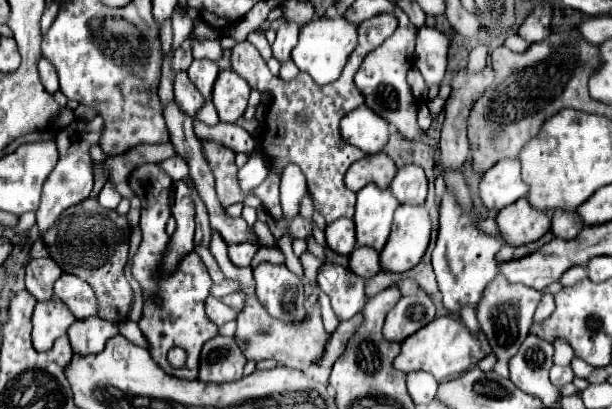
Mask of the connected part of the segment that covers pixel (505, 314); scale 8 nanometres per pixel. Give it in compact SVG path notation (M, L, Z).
M496 276L488 288L484 290L484 298L476 310L476 316L482 324L482 332L486 334L492 352L498 356L498 362L494 366L494 372L502 378L508 378L508 360L518 352L520 344L528 336L536 306L540 302L542 294L534 288L526 288L524 284L510 284L504 276Z

